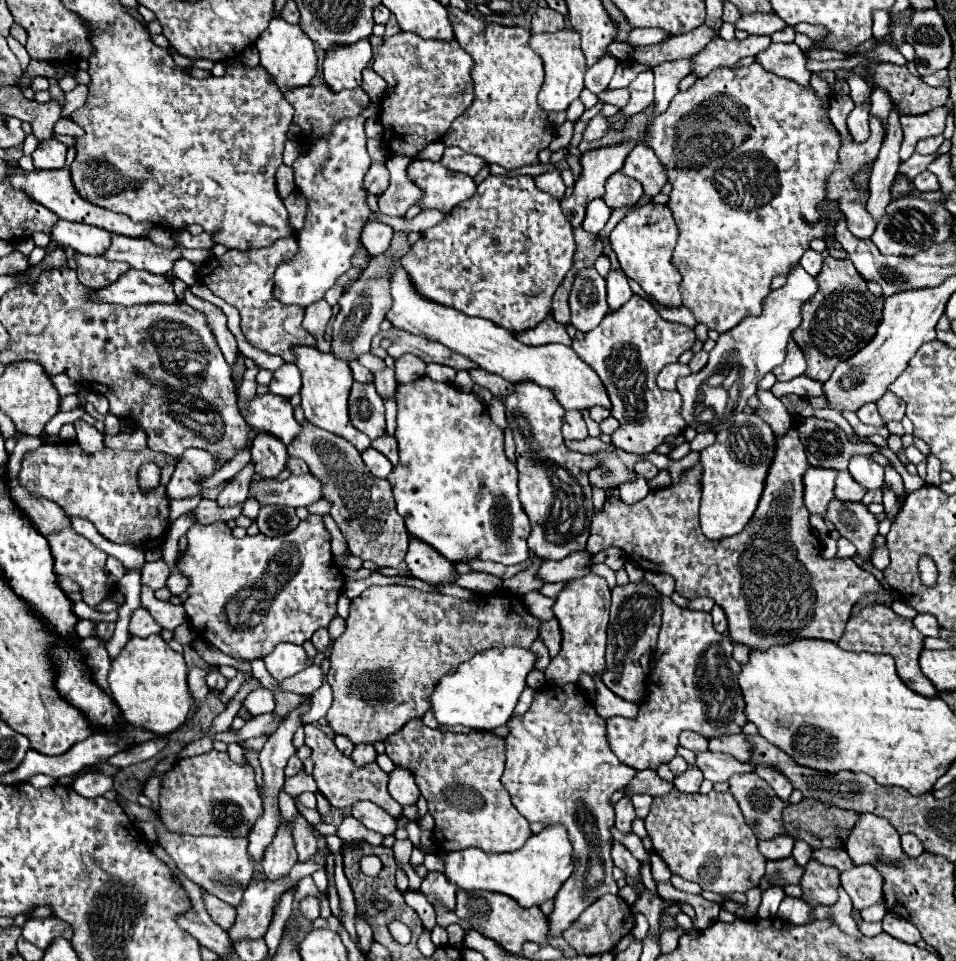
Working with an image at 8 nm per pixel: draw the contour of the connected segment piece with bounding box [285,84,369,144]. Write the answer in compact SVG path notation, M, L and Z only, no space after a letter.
M319 84L319 86L303 86L303 88L293 88L291 92L285 92L285 100L295 108L295 116L293 116L293 124L303 128L301 134L301 142L311 142L317 140L319 136L325 136L333 122L347 118L347 116L357 116L363 108L369 106L369 96L361 90L361 88L353 88L353 90L341 90L341 92L329 92L327 84Z

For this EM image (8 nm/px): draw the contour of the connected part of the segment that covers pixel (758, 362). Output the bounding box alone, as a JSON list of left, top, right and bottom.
[677,264,817,428]

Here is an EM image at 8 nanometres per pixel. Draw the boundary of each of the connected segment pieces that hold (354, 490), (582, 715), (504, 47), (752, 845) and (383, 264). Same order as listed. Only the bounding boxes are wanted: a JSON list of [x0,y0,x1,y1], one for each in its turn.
[[287,422,409,566],[503,684,637,938],[443,6,555,170],[645,788,765,894],[333,232,411,362]]

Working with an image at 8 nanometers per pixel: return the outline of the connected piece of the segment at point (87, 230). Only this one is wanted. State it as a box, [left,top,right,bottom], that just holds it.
[51,220,111,256]

